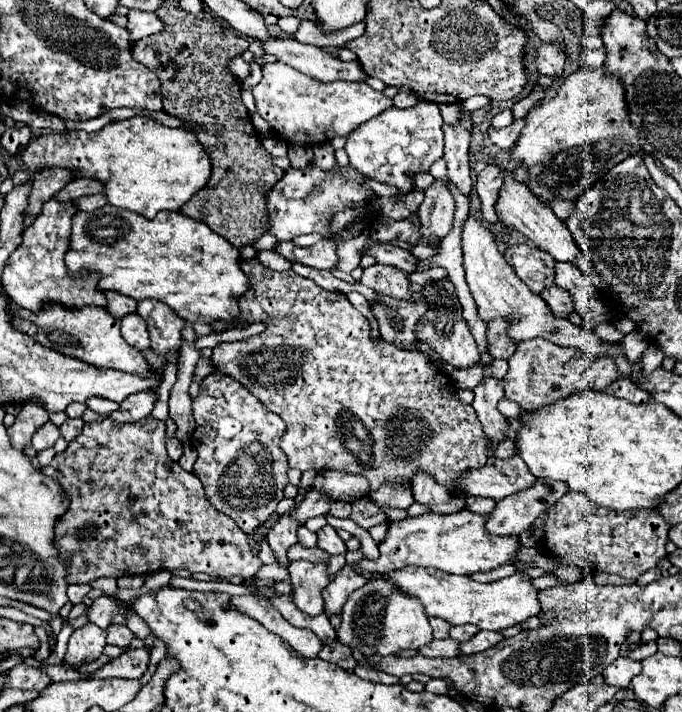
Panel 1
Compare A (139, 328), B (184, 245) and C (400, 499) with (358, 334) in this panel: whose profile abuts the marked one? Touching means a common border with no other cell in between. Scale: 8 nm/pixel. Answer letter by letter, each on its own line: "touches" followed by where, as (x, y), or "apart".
A: apart
B: touches (238, 297)
C: touches (389, 486)

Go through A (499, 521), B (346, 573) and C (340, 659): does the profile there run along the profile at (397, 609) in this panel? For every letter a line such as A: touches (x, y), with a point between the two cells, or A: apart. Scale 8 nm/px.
A: apart
B: touches (351, 593)
C: touches (343, 644)

